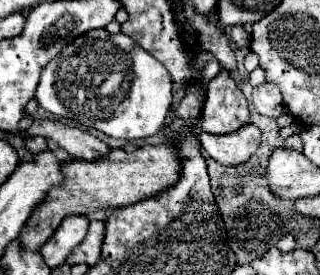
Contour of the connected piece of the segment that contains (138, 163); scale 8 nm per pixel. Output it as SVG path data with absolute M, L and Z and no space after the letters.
M142 146L134 152L124 152L122 148L112 148L112 152L96 160L78 160L72 158L62 164L64 180L58 186L52 186L46 198L34 208L32 216L26 220L20 236L20 248L38 252L44 242L56 232L60 222L70 214L90 214L104 208L122 208L136 204L148 196L158 194L160 190L170 188L180 178L180 160L174 146Z

